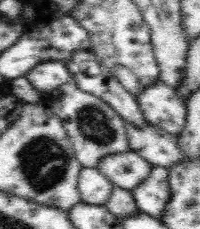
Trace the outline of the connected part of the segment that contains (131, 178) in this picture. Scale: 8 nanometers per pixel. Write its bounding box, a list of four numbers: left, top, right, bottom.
[97,151,151,190]

